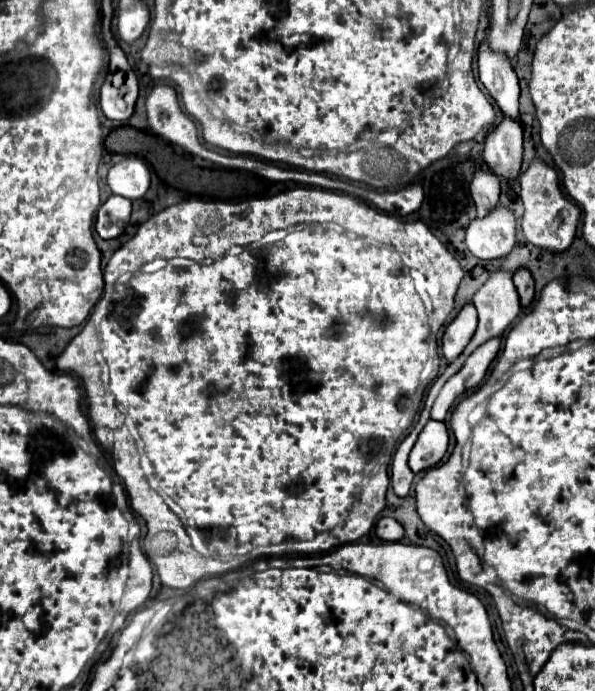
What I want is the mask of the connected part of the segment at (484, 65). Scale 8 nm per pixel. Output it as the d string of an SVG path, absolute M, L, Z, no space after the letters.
M487 41L479 47L479 79L497 101L503 115L521 123L519 119L519 81L511 63L487 47Z

